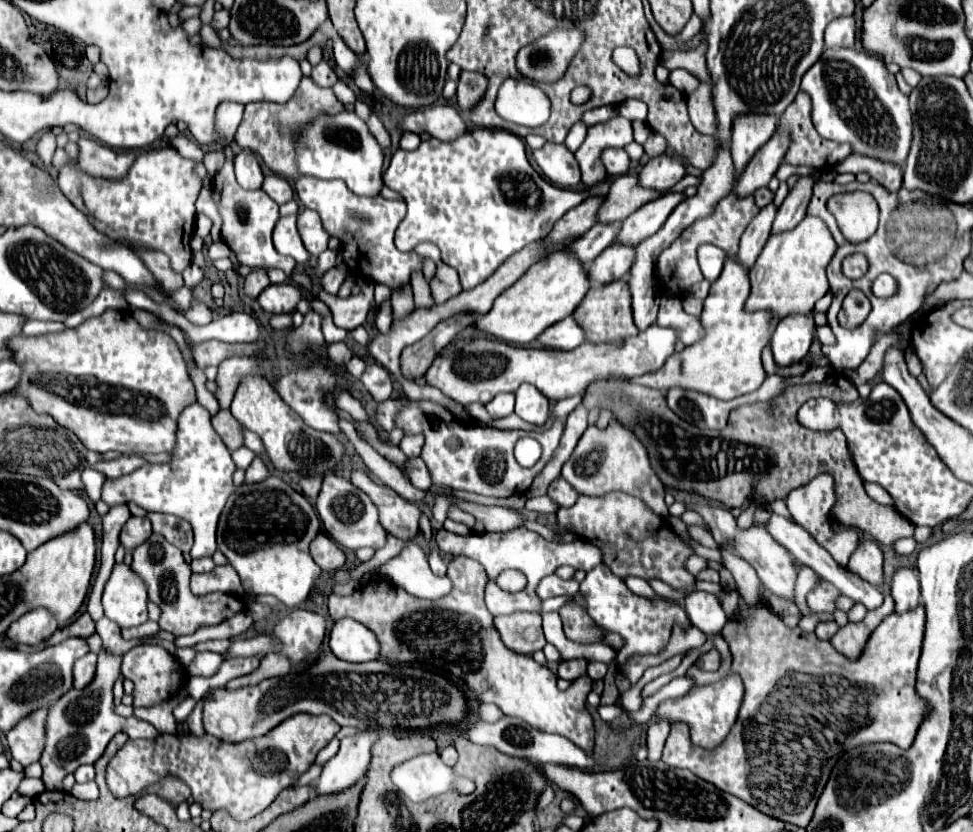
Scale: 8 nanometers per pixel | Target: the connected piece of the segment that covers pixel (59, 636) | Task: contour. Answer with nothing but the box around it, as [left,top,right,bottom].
[47,613,95,645]

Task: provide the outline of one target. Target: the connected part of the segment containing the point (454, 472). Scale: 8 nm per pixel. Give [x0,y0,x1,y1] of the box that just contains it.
[395,401,565,497]

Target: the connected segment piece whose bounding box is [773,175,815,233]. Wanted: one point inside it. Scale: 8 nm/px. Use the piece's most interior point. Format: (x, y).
(794, 208)

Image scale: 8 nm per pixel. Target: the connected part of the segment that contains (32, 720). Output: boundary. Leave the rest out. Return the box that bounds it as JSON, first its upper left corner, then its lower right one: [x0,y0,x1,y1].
[5,709,47,767]

